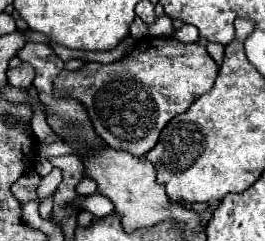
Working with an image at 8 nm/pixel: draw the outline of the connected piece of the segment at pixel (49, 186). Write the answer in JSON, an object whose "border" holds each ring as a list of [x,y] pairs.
{"border":[[[53,168],[53,172],[47,174],[47,176],[41,180],[39,188],[37,188],[39,200],[43,200],[43,198],[49,196],[51,192],[55,192],[55,188],[61,184],[61,178],[63,178],[63,172],[59,172],[59,168]]]}

